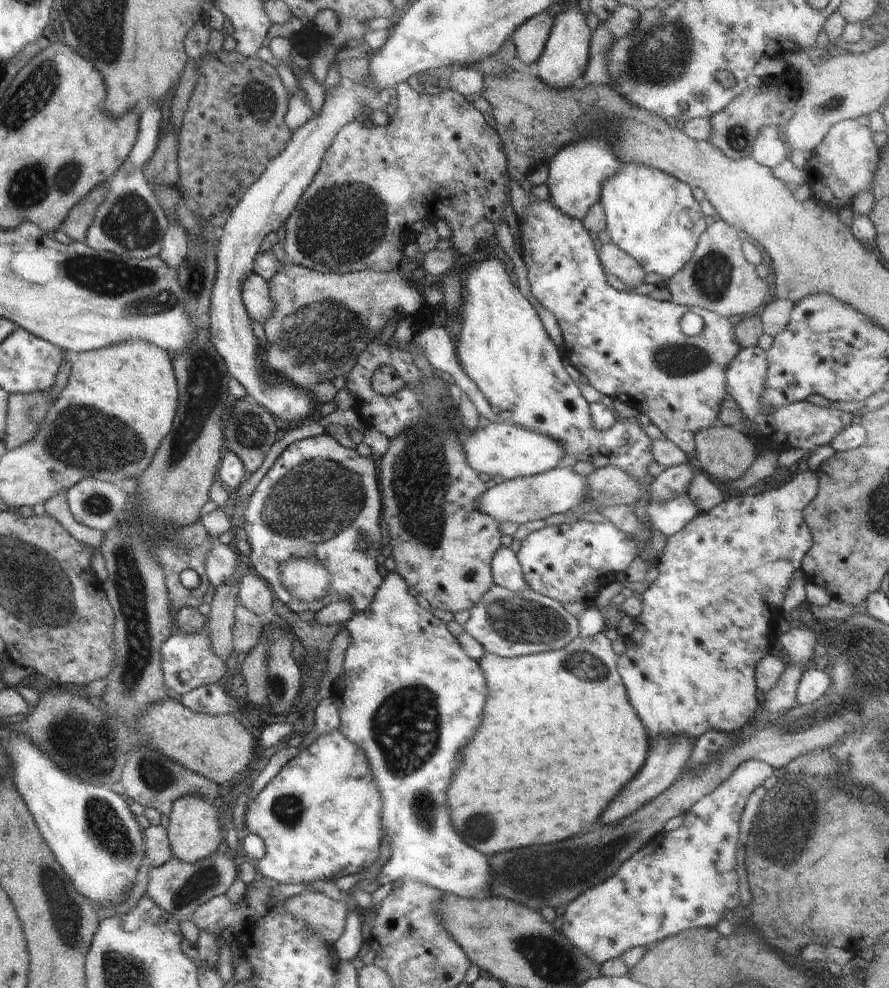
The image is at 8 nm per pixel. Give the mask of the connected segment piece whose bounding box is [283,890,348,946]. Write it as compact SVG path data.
M318 890L304 891L301 895L285 899L283 907L320 933L330 946L344 932L348 911L344 898L338 900Z

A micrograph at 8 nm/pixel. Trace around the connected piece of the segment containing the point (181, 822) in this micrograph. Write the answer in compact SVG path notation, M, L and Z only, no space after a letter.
M188 795L173 802L169 814L167 837L173 856L193 863L224 847L220 803L210 802L202 795Z

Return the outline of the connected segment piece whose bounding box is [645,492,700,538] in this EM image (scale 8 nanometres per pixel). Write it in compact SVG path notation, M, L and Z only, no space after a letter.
M687 492L659 503L648 502L645 510L652 522L651 528L659 530L666 538L676 534L700 513Z

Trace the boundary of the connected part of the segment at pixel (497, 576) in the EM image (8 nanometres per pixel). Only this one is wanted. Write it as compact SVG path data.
M500 545L493 553L490 566L494 584L511 591L519 591L528 587L522 576L516 553L510 547Z

